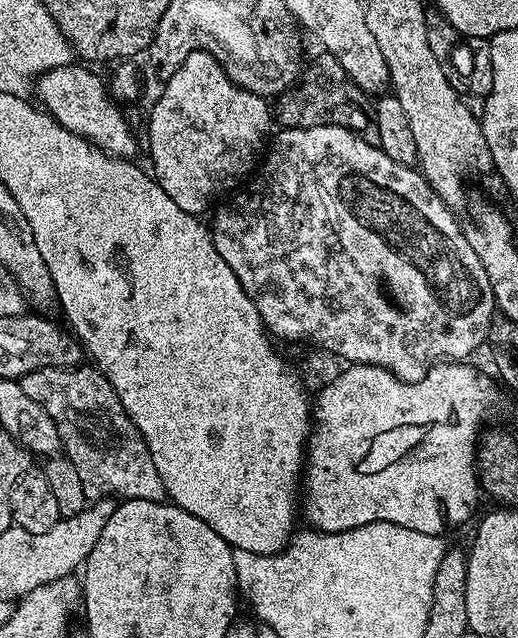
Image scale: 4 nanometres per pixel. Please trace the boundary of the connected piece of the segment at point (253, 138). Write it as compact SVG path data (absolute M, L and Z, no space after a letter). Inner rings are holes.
M190 50L187 60L179 64L179 68L170 78L164 79L162 86L165 87L162 88L153 111L147 114L149 158L153 161L151 173L163 192L167 192L167 196L171 196L171 200L175 200L175 204L179 204L183 212L201 216L222 195L250 177L266 149L267 139L270 137L269 125L274 125L275 118L266 99L247 92L242 86L236 86L225 69L218 64L215 55L207 53L206 50Z

